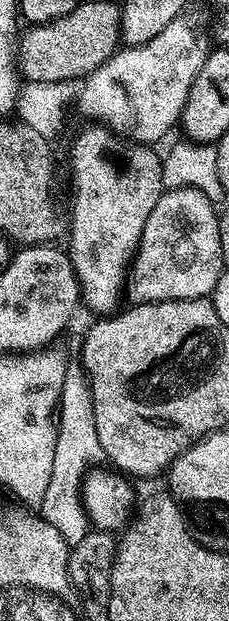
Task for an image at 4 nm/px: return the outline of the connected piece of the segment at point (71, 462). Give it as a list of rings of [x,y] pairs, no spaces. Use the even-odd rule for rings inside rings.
[[[77,334],[77,336],[73,336],[68,340],[67,348],[65,347],[65,355],[68,361],[65,372],[65,382],[62,383],[62,396],[57,405],[56,432],[58,436],[56,449],[54,451],[53,476],[50,478],[49,486],[46,487],[45,498],[42,499],[39,507],[39,515],[43,520],[48,522],[48,524],[56,527],[57,532],[61,534],[63,540],[70,546],[79,542],[85,533],[89,531],[89,521],[82,506],[82,479],[86,475],[87,469],[91,466],[89,464],[103,456],[103,448],[100,446],[100,439],[97,438],[96,418],[93,415],[90,381],[86,376],[81,361],[83,355],[82,335]]]

